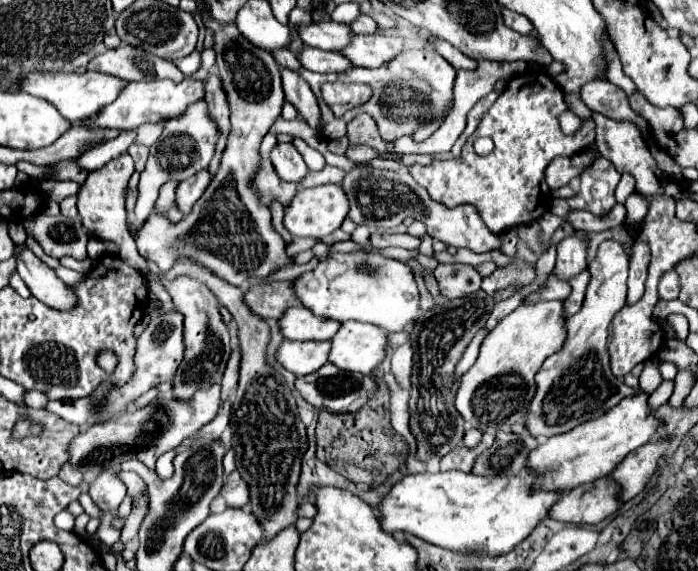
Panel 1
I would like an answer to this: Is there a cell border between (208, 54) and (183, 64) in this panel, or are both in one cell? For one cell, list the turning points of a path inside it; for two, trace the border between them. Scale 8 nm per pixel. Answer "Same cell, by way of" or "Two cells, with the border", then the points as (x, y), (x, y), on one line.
Two cells, with the border (187, 77), (197, 72), (200, 68), (200, 50)

